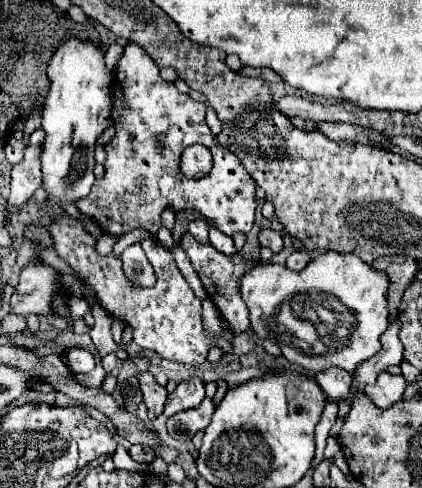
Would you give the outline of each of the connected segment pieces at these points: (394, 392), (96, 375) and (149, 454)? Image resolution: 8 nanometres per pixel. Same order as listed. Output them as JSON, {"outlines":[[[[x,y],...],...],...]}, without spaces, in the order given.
{"outlines":[[[[381,371],[377,375],[377,381],[373,385],[365,385],[363,393],[379,407],[379,409],[387,409],[391,405],[395,405],[397,401],[401,401],[403,391],[405,391],[405,381],[399,375],[391,375],[387,371]]],[[[95,367],[91,373],[73,373],[73,379],[77,379],[77,383],[81,383],[83,387],[101,387],[103,379],[105,379],[105,371],[103,367]]],[[[131,445],[129,455],[131,455],[137,463],[153,463],[153,459],[155,459],[155,453],[153,453],[151,449],[143,449],[143,447],[139,447],[139,445]]]]}

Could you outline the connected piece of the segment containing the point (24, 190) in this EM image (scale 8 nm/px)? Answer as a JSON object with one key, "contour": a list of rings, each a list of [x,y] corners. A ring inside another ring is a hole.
{"contour":[[[35,129],[29,135],[29,143],[25,147],[25,165],[15,165],[11,169],[11,195],[9,195],[9,205],[23,205],[37,187],[43,183],[43,173],[39,165],[39,157],[43,151],[45,143],[45,131]]]}

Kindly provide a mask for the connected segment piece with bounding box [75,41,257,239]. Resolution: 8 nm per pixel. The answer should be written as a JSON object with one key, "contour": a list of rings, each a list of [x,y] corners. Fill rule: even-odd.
{"contour":[[[127,43],[125,53],[121,55],[115,71],[115,83],[113,83],[113,109],[111,109],[111,121],[115,127],[113,139],[105,145],[107,159],[105,159],[105,175],[93,183],[91,193],[85,199],[75,201],[79,213],[91,217],[105,235],[121,237],[133,229],[145,229],[151,235],[157,235],[161,227],[161,213],[165,209],[173,211],[185,211],[193,209],[201,213],[205,219],[209,219],[221,233],[233,235],[233,233],[249,233],[255,219],[255,181],[251,175],[243,169],[241,161],[223,145],[219,145],[217,137],[209,131],[205,123],[205,103],[193,101],[189,95],[183,95],[177,91],[175,83],[165,81],[159,75],[159,67],[149,57],[145,49],[141,49],[137,43]],[[201,143],[205,145],[213,155],[213,169],[203,179],[187,179],[181,169],[181,153],[185,147]]]}

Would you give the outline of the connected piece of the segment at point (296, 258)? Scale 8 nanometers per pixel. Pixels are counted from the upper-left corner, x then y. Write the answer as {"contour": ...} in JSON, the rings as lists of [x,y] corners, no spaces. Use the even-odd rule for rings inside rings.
{"contour":[[[293,251],[289,257],[287,257],[287,267],[293,269],[293,271],[301,271],[303,267],[307,267],[307,263],[311,261],[309,253],[307,251]]]}

